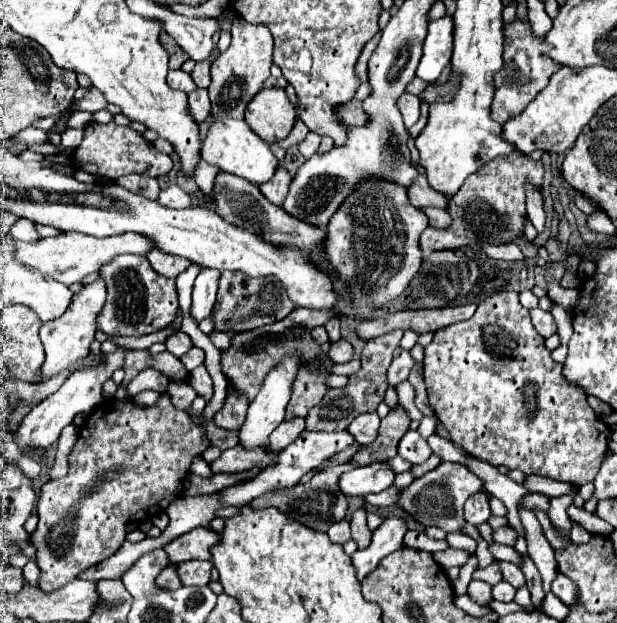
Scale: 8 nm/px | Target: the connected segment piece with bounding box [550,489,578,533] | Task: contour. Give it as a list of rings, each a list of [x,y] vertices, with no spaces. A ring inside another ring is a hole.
[[[578,489],[570,491],[570,495],[562,495],[562,497],[556,497],[550,501],[550,519],[556,527],[562,527],[566,533],[572,527],[572,519],[568,517],[568,507],[572,505],[576,493],[578,493]]]

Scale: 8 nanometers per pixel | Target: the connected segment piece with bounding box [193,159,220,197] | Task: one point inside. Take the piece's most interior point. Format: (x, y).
(204, 174)

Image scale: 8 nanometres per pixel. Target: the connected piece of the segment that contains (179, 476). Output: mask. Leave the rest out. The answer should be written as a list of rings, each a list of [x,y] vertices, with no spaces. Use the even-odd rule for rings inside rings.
[[[164,393],[160,397],[160,401],[154,405],[154,407],[138,407],[132,399],[110,399],[110,401],[104,401],[102,407],[94,409],[86,421],[86,425],[80,429],[80,437],[78,437],[78,443],[74,445],[72,453],[70,453],[70,471],[68,475],[64,477],[58,477],[58,479],[48,479],[42,489],[40,489],[40,497],[38,497],[38,503],[36,503],[36,511],[38,511],[38,527],[36,531],[30,535],[30,541],[32,545],[38,549],[38,557],[36,557],[36,563],[42,571],[40,575],[40,589],[42,591],[56,591],[58,587],[62,587],[64,583],[68,583],[70,579],[76,579],[82,571],[86,571],[88,567],[100,563],[102,559],[108,559],[110,555],[114,555],[114,551],[124,543],[126,539],[126,525],[132,521],[132,519],[152,519],[160,513],[166,511],[166,507],[178,497],[180,489],[182,489],[182,481],[184,477],[188,475],[188,469],[190,469],[190,463],[192,463],[192,457],[200,455],[206,447],[208,447],[208,439],[204,437],[202,429],[198,423],[194,423],[194,419],[184,413],[184,411],[178,411],[172,403],[170,403],[170,397]]]

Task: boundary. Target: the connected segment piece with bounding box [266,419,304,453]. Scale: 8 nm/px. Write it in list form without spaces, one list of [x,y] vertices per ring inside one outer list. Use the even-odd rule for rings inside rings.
[[[294,419],[294,421],[282,421],[270,435],[270,443],[266,445],[268,451],[278,453],[282,451],[286,445],[294,443],[294,439],[298,439],[298,435],[304,431],[304,419]]]

